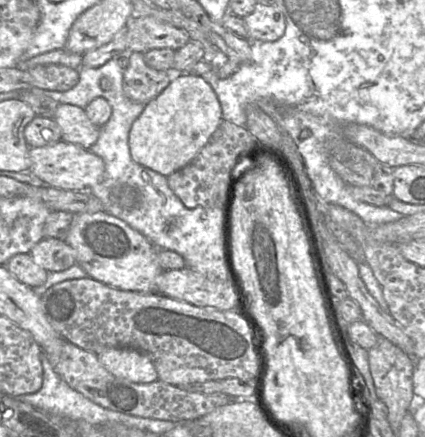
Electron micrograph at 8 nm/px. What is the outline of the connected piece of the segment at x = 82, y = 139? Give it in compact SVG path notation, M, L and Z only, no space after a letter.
M59 103L53 120L60 127L64 142L89 149L99 137L100 127L92 124L80 107Z

